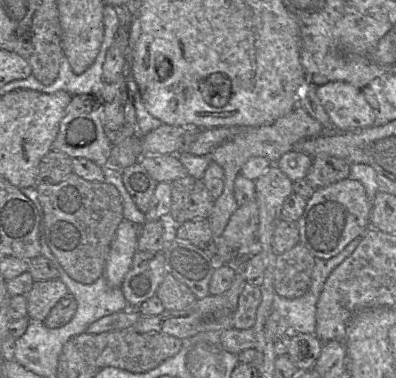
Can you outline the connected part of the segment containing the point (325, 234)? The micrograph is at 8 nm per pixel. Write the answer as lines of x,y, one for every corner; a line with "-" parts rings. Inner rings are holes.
344,179
317,189
307,200
305,211
297,221
300,244
316,259
328,260
340,254
349,243
364,235
370,226
372,203
365,187
357,180

